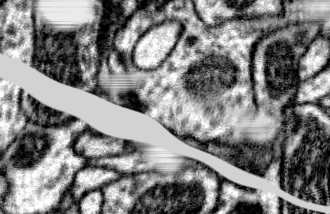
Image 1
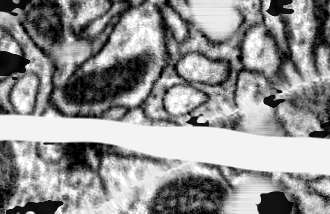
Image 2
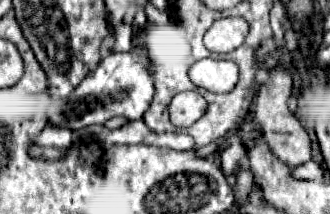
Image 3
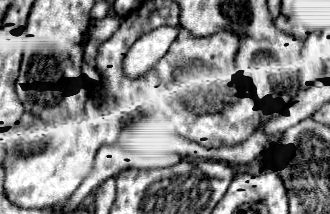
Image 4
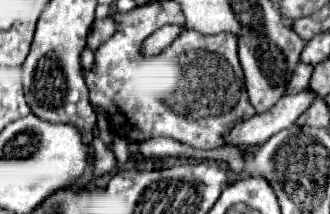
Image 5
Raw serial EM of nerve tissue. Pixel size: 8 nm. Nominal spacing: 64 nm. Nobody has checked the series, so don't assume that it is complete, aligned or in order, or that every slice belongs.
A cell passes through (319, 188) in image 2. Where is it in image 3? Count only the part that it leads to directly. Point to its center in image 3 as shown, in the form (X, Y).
(309, 171)

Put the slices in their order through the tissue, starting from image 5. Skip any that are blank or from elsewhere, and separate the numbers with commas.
5, 4, 1, 3, 2

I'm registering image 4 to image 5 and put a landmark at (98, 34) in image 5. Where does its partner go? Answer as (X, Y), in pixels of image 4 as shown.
(91, 36)

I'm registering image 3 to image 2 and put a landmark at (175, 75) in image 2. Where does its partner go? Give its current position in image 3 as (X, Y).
(180, 81)

